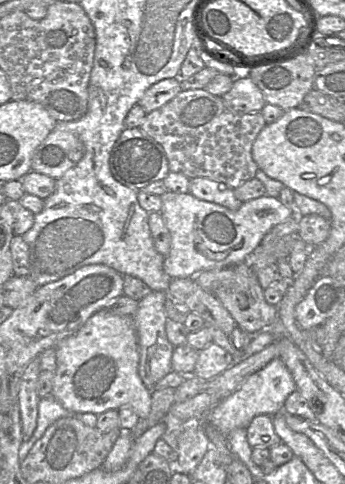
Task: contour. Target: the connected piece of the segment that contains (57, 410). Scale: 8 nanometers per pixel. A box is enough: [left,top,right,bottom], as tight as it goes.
[19,396,72,462]

